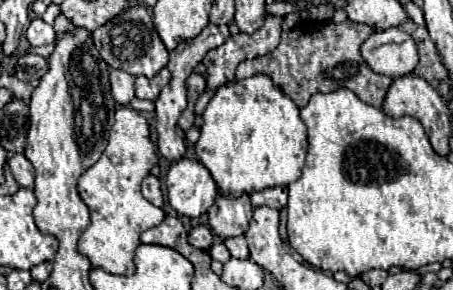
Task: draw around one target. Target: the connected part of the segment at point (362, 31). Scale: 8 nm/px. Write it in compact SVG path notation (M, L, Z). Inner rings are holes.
M352 20L334 24L334 22L300 22L288 32L282 32L282 40L278 48L266 56L252 58L242 62L236 70L234 78L248 78L258 74L266 74L274 80L282 92L292 98L300 108L308 104L308 98L316 92L332 92L338 88L350 88L362 102L368 102L376 108L382 106L384 96L392 80L388 76L380 76L368 68L368 64L360 56L360 44L372 34L372 28L366 24L358 24ZM338 66L340 66L340 84L338 84Z

